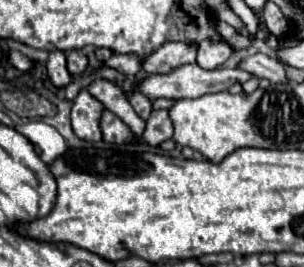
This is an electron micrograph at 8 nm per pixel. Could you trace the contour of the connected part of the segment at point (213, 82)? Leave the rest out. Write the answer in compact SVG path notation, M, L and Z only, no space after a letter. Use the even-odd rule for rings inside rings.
M186 64L174 68L170 74L154 74L144 82L136 84L136 88L148 96L150 100L156 98L200 98L212 92L224 92L232 84L244 84L250 80L252 74L244 70L230 70L230 68L216 68L204 70L198 64Z

